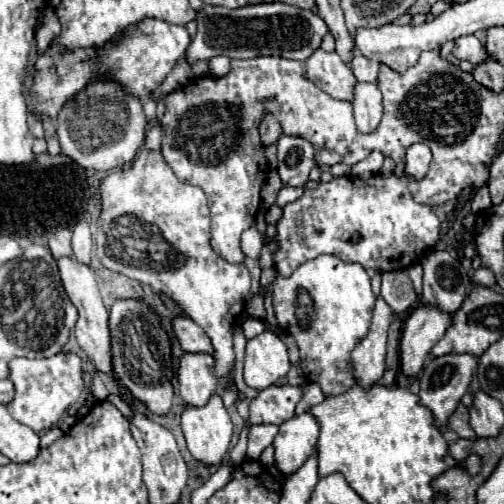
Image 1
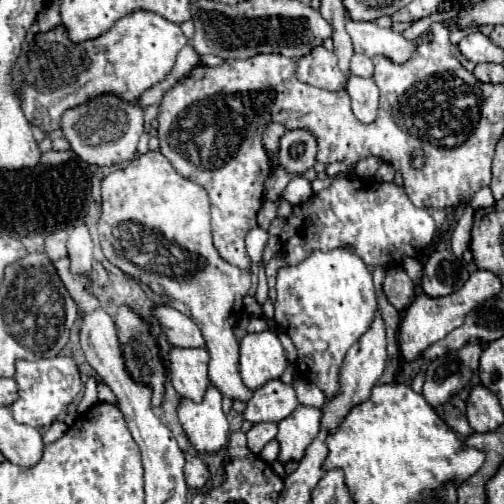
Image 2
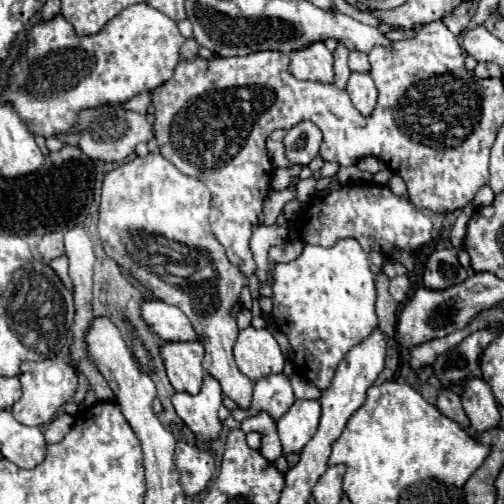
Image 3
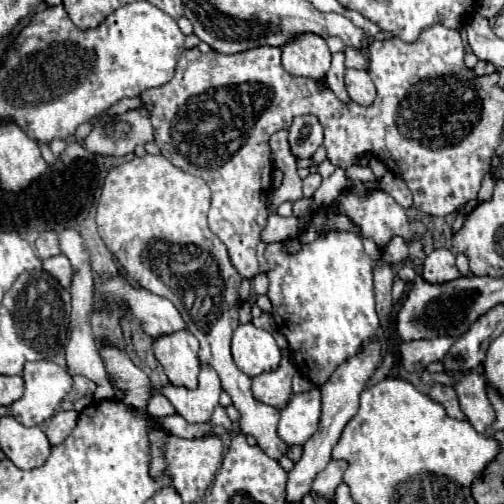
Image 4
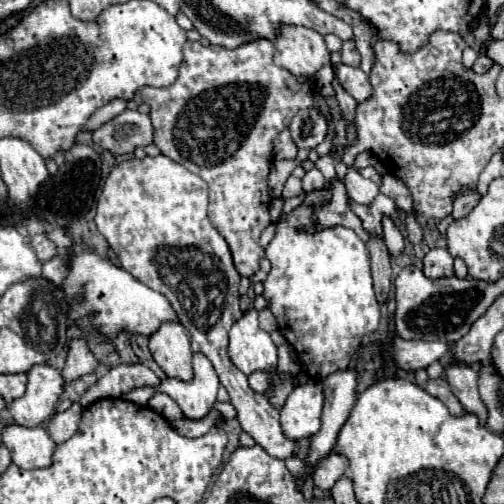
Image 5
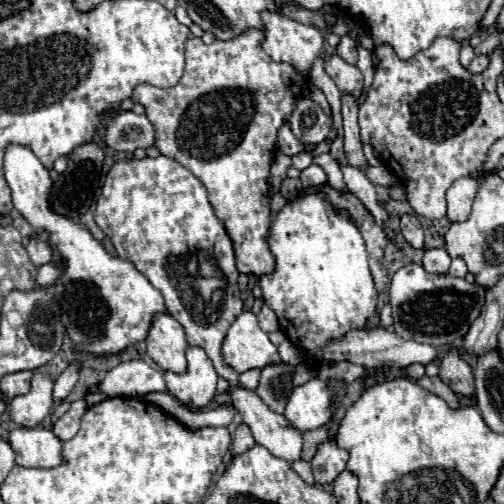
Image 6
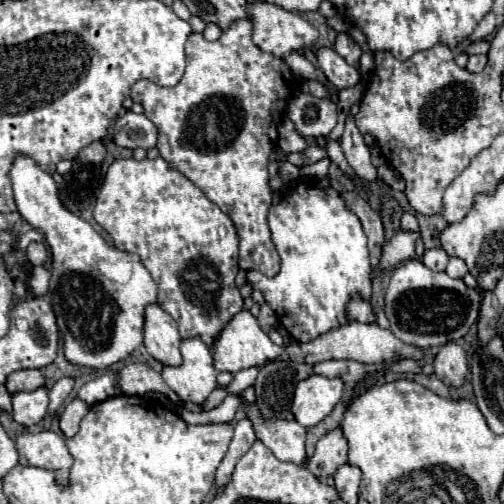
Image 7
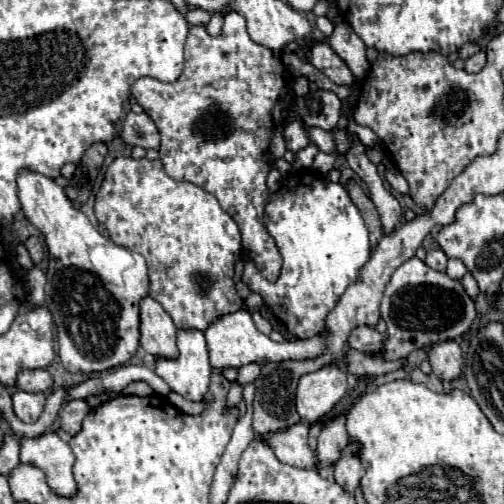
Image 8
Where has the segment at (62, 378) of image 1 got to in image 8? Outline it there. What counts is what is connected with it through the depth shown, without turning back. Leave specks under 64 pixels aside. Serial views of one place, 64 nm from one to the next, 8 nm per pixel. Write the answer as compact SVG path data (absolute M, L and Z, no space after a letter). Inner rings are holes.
M16 390L12 394L14 412L22 422L36 422L44 410L44 402L46 402L46 396L42 392L32 394L32 392L24 392L24 390Z

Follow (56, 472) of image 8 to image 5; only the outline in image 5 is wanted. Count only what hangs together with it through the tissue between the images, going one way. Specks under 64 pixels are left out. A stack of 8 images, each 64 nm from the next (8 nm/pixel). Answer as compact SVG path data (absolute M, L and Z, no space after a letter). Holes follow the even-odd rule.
M6 426L2 434L4 446L12 452L12 462L20 468L48 468L52 466L52 454L56 442L42 426Z

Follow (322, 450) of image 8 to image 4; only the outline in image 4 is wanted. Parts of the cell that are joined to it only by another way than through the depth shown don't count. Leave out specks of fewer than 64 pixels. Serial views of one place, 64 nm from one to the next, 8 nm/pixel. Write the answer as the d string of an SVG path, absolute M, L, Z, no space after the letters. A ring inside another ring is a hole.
M330 460L328 466L316 474L314 482L312 482L312 490L328 500L332 500L336 486L342 482L342 474L348 468L346 460Z

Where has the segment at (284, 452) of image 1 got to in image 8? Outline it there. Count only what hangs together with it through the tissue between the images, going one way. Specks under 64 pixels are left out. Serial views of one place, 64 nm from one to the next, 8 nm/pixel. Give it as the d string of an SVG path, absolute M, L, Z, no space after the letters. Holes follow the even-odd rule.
M336 364L322 366L316 372L304 374L296 390L296 408L306 422L316 422L328 414L346 394L346 372Z

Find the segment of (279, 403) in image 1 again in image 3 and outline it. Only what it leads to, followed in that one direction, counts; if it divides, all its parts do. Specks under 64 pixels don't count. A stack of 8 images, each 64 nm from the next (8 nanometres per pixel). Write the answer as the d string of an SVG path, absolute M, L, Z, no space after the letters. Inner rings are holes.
M284 372L270 374L254 382L254 398L252 398L250 410L232 410L230 416L240 422L246 416L266 410L272 414L272 418L278 420L294 404L294 400L296 398L290 386L290 378Z

